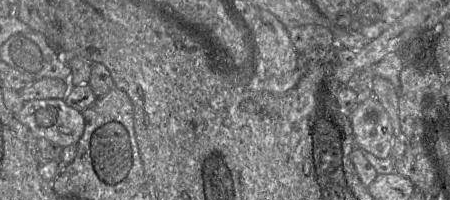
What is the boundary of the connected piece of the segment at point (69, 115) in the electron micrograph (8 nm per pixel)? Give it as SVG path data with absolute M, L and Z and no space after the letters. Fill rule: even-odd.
M40 99L25 102L16 116L36 138L47 139L62 148L76 145L84 132L85 121L82 112L68 106L63 99Z

